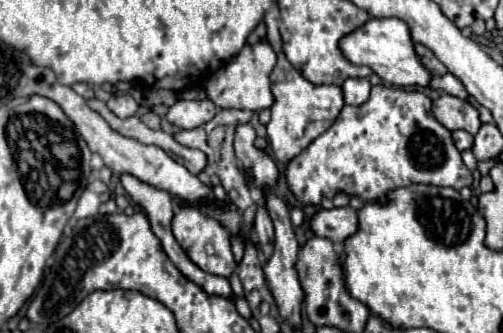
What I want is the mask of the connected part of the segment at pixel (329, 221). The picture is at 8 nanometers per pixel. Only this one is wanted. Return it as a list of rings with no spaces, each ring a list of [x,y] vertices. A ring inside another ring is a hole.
[[[350,206],[332,208],[332,210],[322,208],[310,218],[310,228],[316,236],[342,244],[346,236],[352,236],[356,232],[358,216],[356,216],[356,210],[352,210]]]

